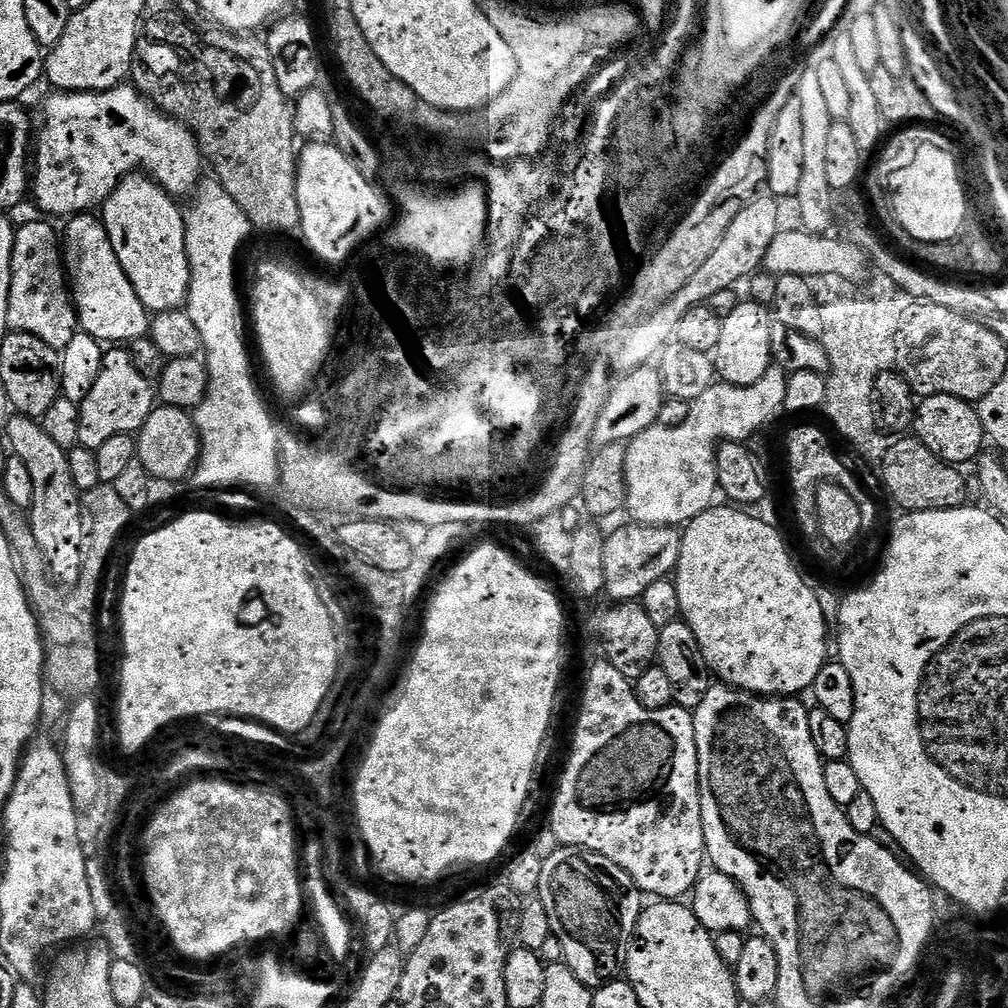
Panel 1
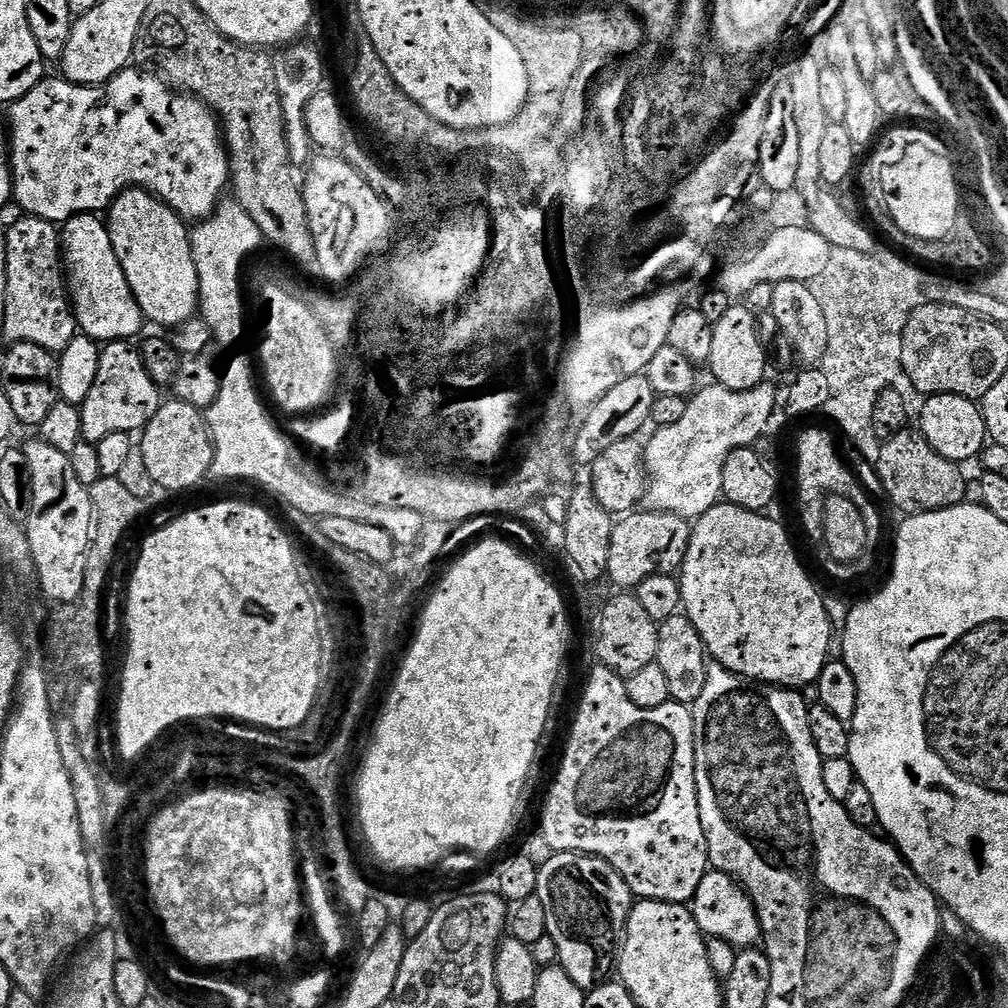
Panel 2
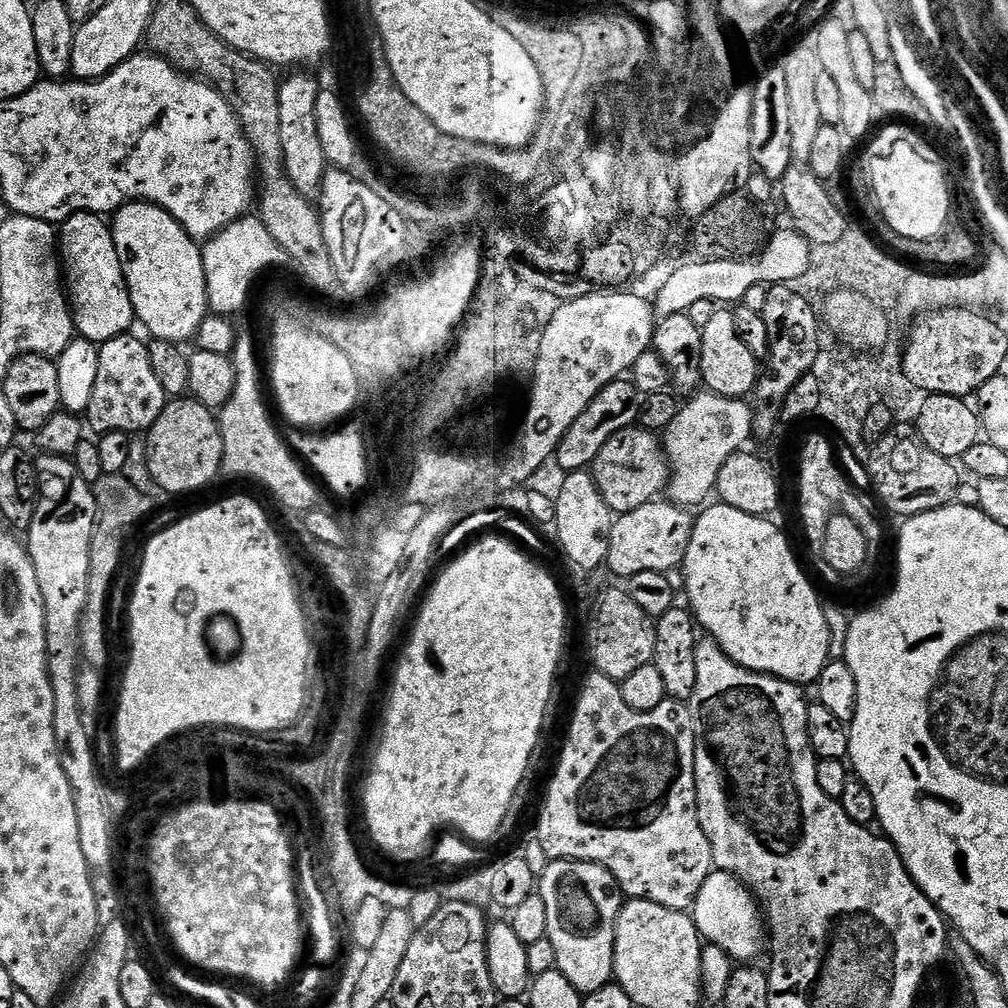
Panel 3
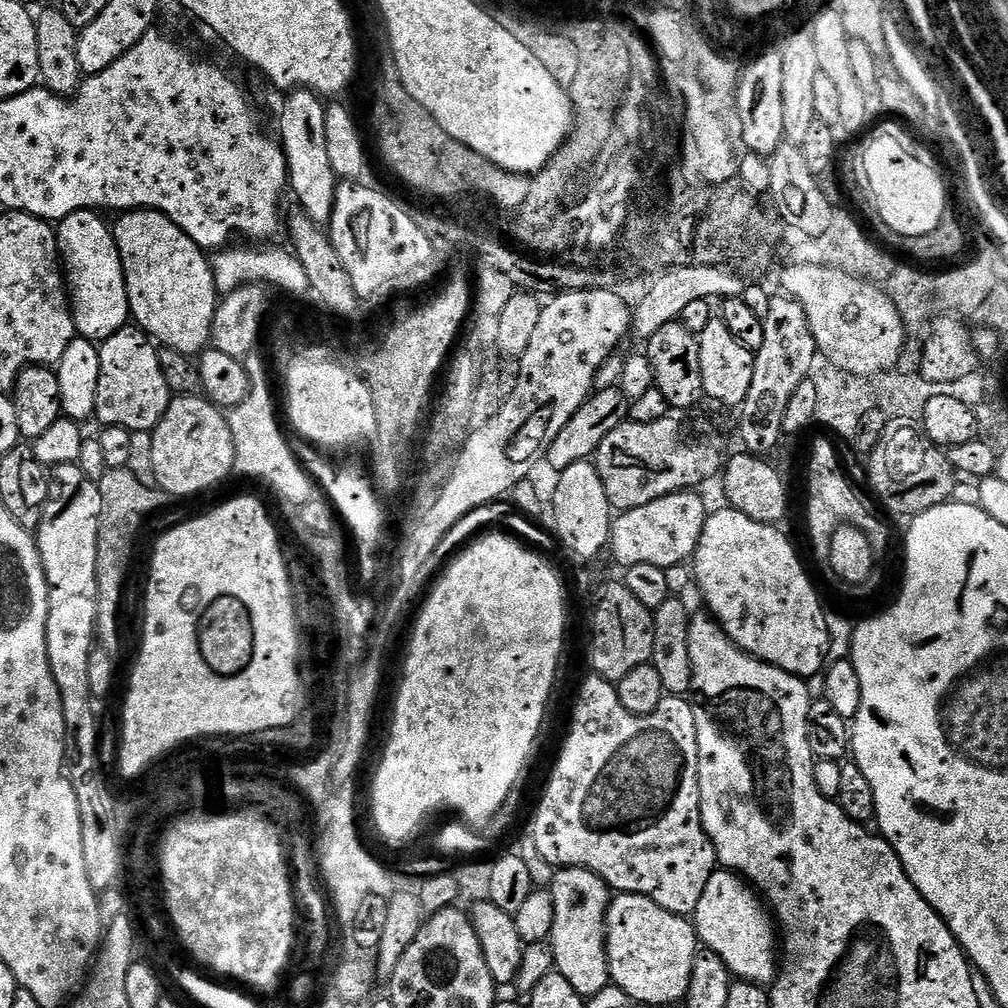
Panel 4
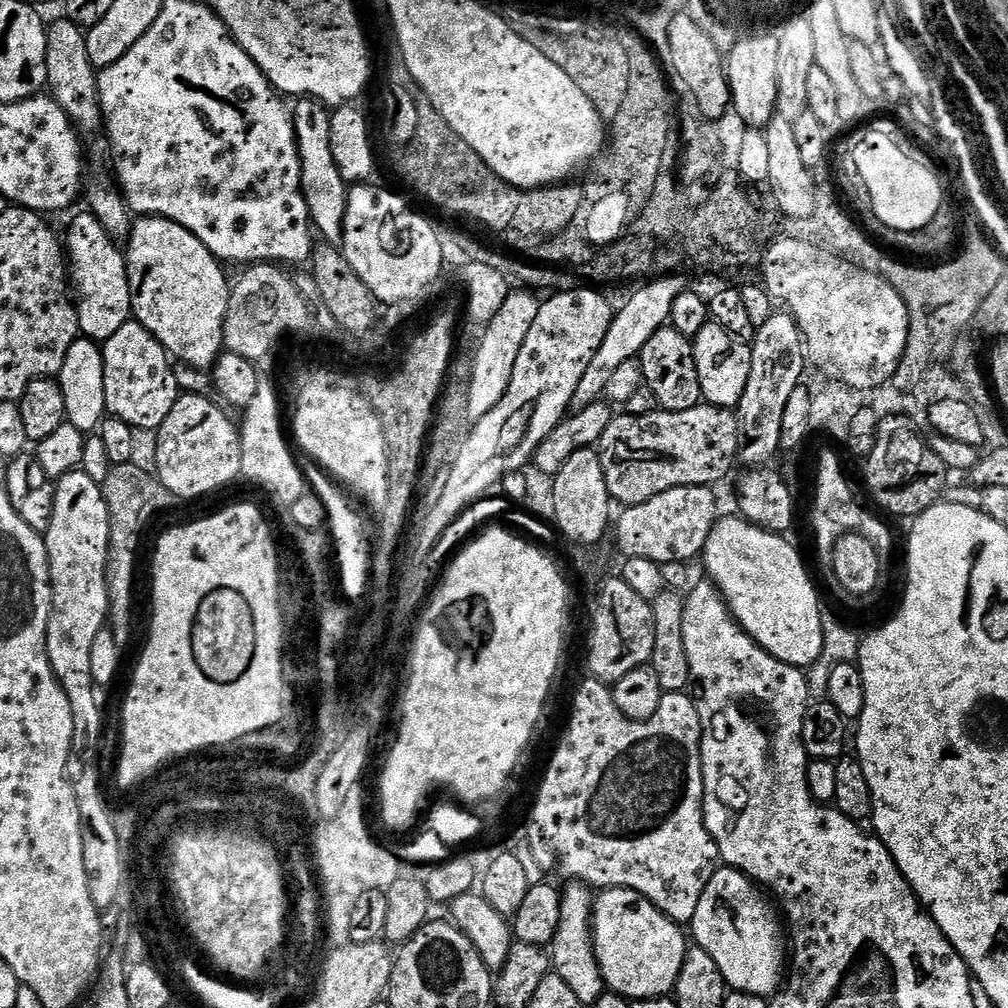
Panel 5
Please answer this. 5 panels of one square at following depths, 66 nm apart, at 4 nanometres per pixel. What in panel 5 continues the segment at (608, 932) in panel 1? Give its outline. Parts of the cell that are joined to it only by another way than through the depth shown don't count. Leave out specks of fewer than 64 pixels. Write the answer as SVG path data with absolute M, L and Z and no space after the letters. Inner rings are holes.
M568 882L560 893L562 898L562 918L558 922L558 934L554 934L550 945L551 967L578 994L585 1006L591 1006L605 991L606 985L596 961L596 951L592 945L592 905L594 892L587 884Z

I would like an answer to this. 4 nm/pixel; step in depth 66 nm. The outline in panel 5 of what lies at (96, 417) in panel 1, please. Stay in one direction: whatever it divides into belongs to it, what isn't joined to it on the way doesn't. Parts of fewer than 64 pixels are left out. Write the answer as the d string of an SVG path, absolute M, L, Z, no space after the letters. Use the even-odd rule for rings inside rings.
M129 322L109 340L103 341L104 410L108 416L126 422L131 428L159 430L166 422L174 402L182 394L174 378L173 361L168 352L143 326Z

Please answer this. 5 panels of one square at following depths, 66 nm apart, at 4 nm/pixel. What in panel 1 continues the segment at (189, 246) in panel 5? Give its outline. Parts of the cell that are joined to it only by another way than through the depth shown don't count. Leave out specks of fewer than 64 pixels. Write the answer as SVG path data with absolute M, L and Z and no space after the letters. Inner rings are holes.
M125 176L102 206L104 229L134 286L134 294L149 313L180 308L187 301L190 286L190 262L186 254L185 213L151 176Z

